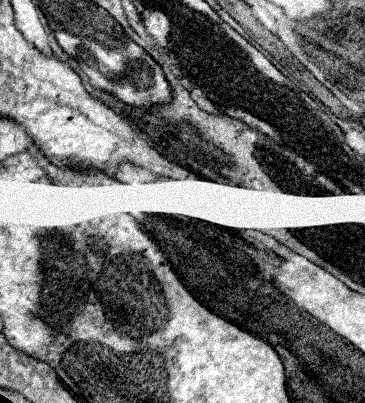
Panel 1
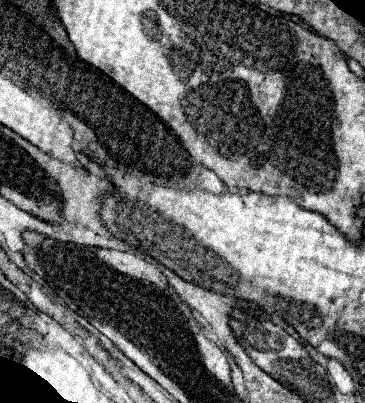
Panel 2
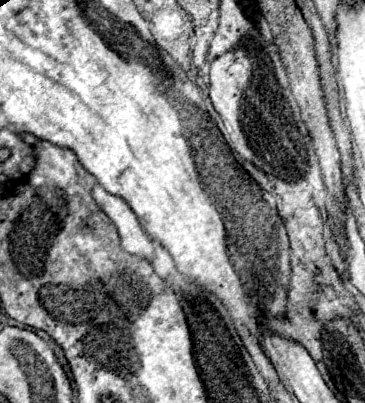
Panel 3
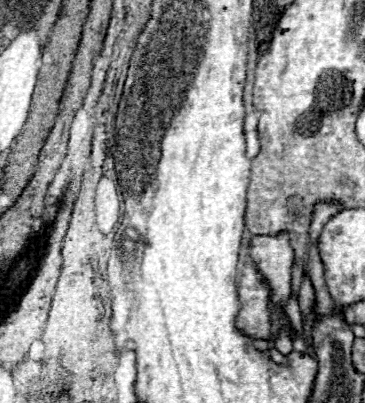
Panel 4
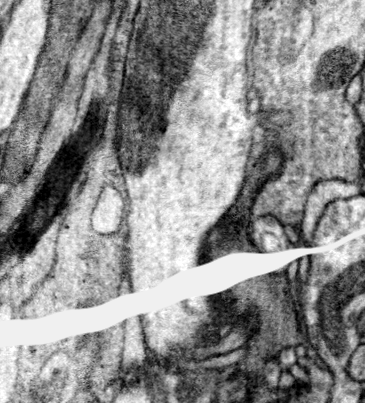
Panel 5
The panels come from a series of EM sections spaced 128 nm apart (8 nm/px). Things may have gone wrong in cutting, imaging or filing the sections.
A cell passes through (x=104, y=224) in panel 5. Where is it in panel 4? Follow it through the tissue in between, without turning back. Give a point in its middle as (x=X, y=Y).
(x=108, y=204)

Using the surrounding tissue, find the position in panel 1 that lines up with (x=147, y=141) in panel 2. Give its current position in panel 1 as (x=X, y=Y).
(x=215, y=276)

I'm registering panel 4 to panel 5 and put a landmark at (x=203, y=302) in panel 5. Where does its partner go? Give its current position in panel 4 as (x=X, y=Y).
(x=198, y=290)

